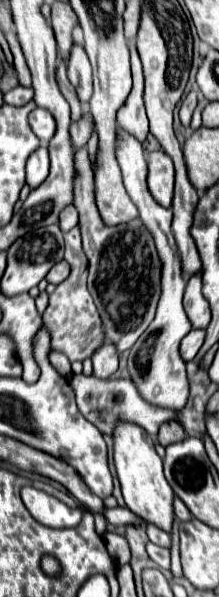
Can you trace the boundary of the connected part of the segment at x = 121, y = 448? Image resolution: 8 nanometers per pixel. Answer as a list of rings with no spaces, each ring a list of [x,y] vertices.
[[[117,420],[113,430],[113,464],[121,484],[125,504],[145,522],[153,522],[165,532],[171,532],[173,524],[173,490],[163,476],[163,460],[155,452],[151,436],[137,424]]]

